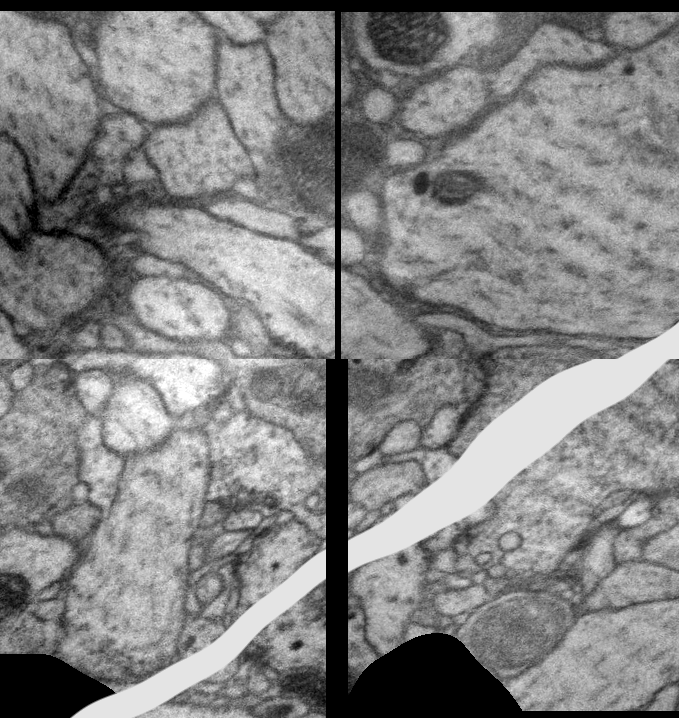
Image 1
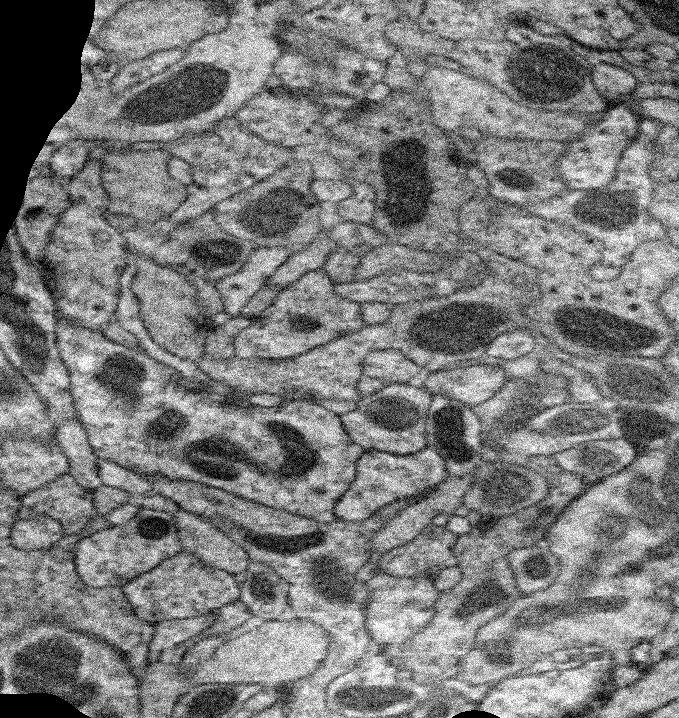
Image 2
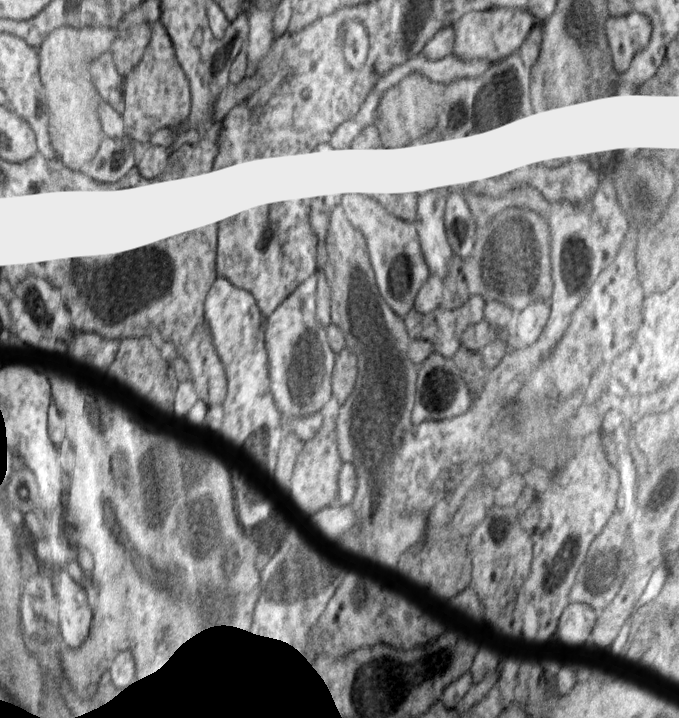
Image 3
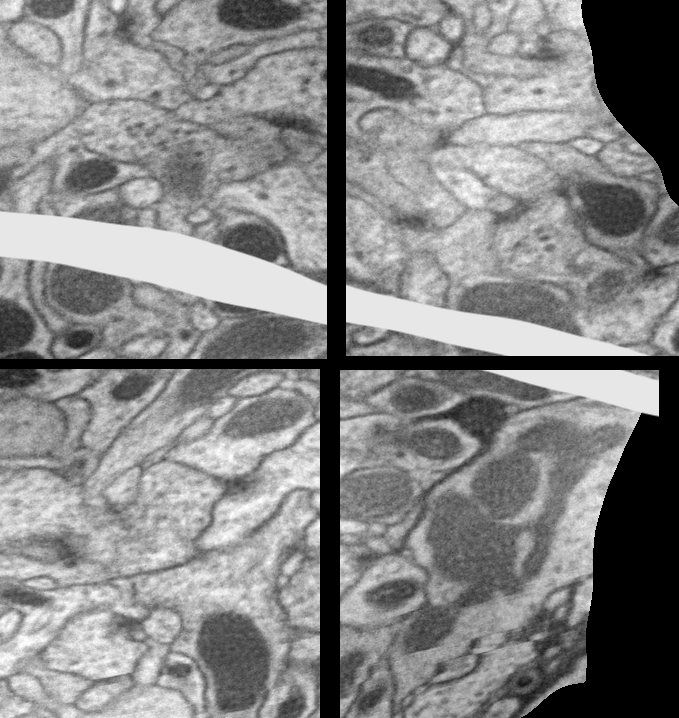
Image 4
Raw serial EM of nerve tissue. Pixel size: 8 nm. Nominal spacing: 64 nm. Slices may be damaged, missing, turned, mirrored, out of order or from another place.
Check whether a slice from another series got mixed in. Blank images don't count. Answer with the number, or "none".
1

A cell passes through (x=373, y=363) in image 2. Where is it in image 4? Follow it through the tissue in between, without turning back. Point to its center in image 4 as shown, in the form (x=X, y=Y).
(x=256, y=384)

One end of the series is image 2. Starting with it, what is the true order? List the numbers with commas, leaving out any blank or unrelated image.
2, 3, 4

